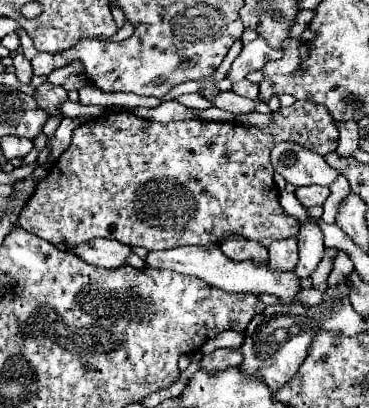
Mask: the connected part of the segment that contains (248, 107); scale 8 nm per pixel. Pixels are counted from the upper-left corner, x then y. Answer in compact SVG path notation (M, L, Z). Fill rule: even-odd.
M219 92L217 96L211 98L211 104L221 108L221 110L227 110L227 112L233 112L233 114L245 114L245 112L253 112L257 102L255 100L245 100L241 96L237 96L235 92Z

